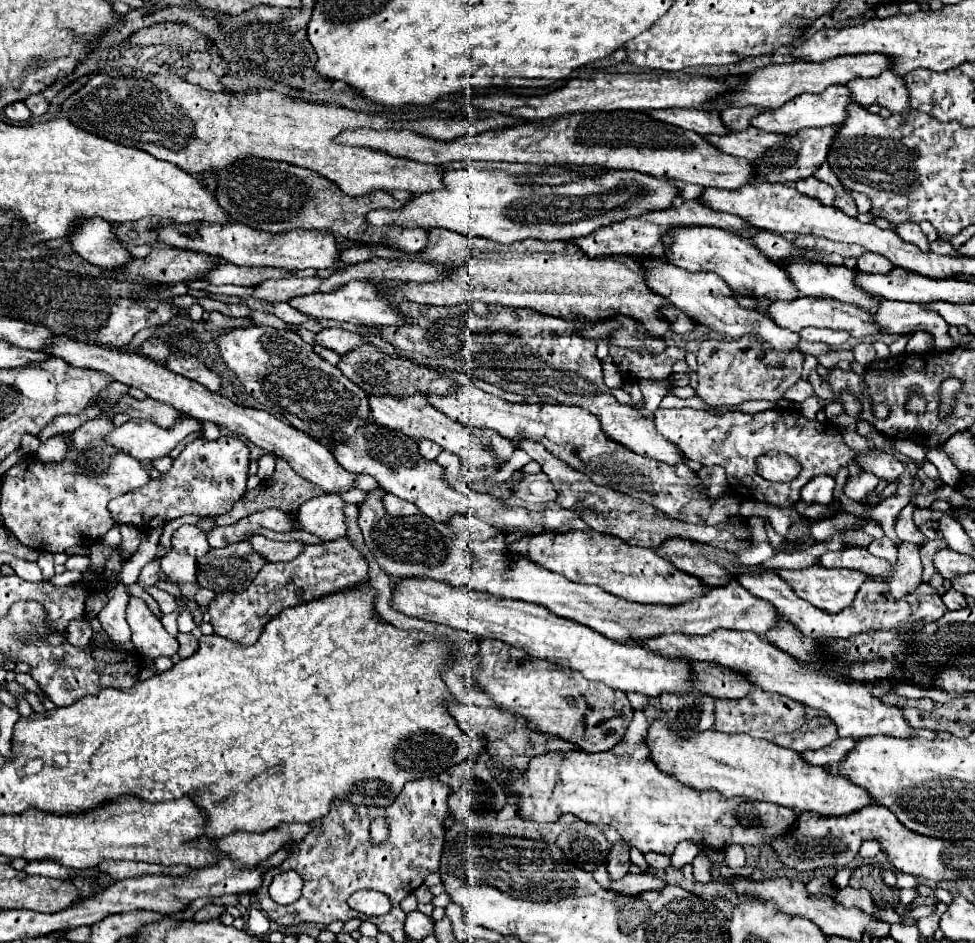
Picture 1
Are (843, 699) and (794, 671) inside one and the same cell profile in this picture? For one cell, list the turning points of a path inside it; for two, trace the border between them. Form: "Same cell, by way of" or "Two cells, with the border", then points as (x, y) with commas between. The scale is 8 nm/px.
Same cell, by way of (818, 688)

